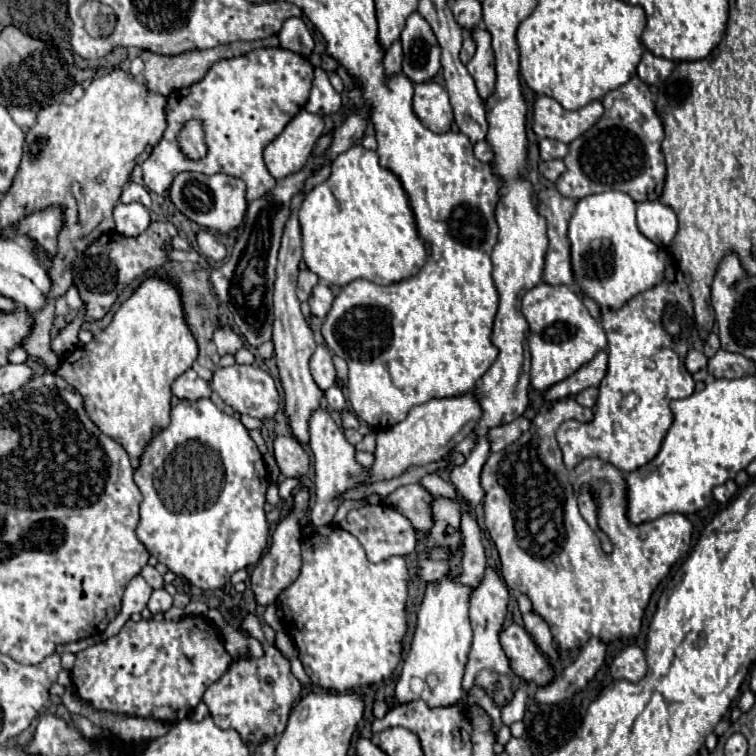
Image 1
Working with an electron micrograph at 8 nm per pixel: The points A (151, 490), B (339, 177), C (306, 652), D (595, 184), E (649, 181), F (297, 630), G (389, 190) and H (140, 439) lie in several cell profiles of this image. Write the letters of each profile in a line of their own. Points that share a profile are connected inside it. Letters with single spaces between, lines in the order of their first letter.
A
B G
C F
D E
H

